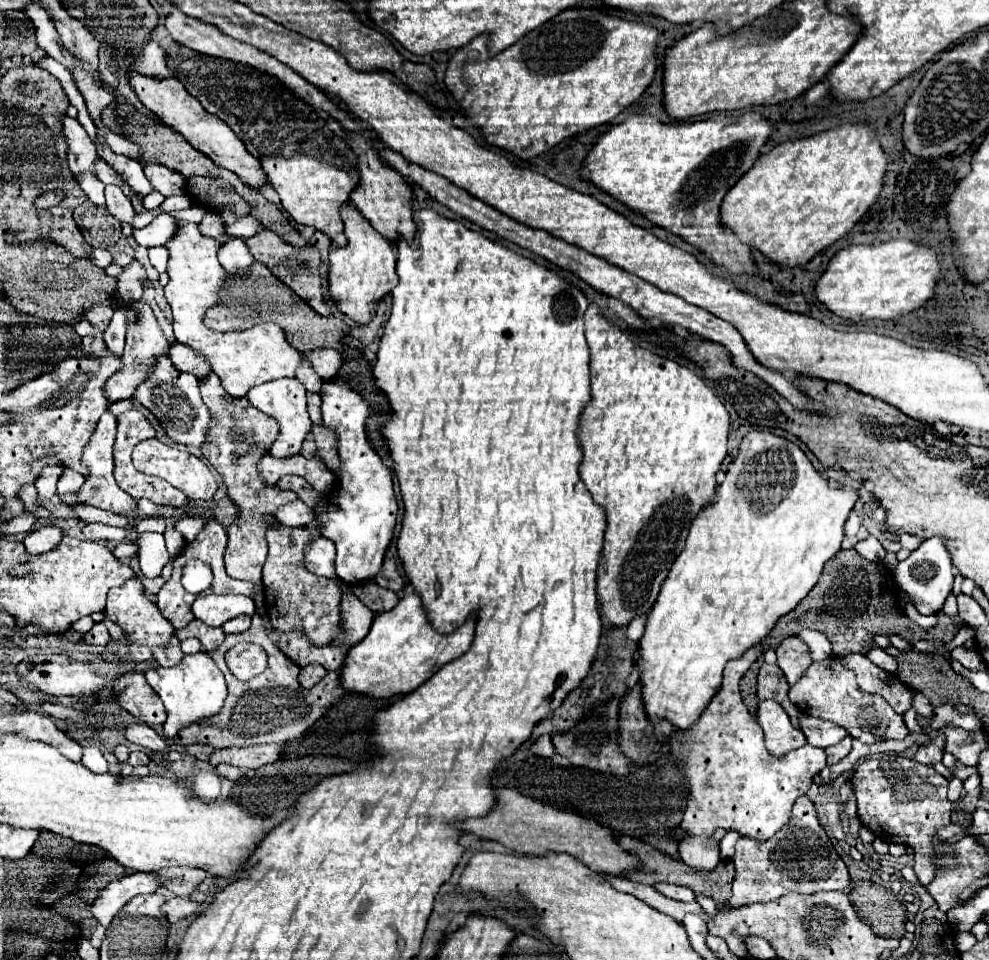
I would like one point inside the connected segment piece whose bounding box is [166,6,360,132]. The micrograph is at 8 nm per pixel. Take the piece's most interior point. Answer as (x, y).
(204, 38)

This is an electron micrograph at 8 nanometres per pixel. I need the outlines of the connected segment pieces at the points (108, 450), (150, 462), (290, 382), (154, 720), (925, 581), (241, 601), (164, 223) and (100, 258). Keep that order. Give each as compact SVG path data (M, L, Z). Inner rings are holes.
M106 410L102 414L102 418L98 420L98 426L96 426L90 442L86 444L86 448L82 452L82 464L86 464L90 474L86 476L86 482L80 488L80 492L74 496L74 500L80 504L90 504L90 506L102 508L102 510L112 512L112 514L128 514L128 512L136 510L138 500L132 498L130 494L126 494L124 490L120 490L116 480L114 480L114 474L112 474L114 472L114 460L112 460L114 436L116 436L116 416L110 410Z
M156 438L144 440L134 448L132 460L134 460L134 466L140 472L166 478L172 486L180 488L190 500L210 500L214 496L214 492L216 492L216 482L214 482L212 472L208 470L206 460L200 458L200 456L194 456L194 454L186 452L186 450L178 450L174 444L162 444Z
M278 378L278 380L270 380L266 384L258 384L258 386L250 388L246 398L250 400L252 406L256 406L264 414L272 416L274 420L278 420L280 436L278 436L278 442L274 442L270 454L276 458L286 458L286 456L298 454L306 434L312 428L312 422L310 422L308 412L306 412L306 390L304 390L304 386L296 378Z
M124 674L114 682L114 694L120 700L120 706L132 716L148 724L164 724L166 710L162 700L146 682L144 674Z
M940 536L928 538L920 544L918 550L914 550L904 562L900 562L894 570L894 580L896 584L910 594L910 600L918 608L920 614L934 614L944 606L946 596L952 590L954 574L952 574L952 554L948 550L946 540Z
M196 596L192 612L208 626L222 626L224 622L248 614L252 616L252 598L248 596Z
M162 212L146 228L134 230L134 240L146 248L162 246L172 240L174 232L178 232L178 218L168 212Z
M96 248L88 258L94 260L94 264L100 268L108 268L112 264L112 252L106 248Z

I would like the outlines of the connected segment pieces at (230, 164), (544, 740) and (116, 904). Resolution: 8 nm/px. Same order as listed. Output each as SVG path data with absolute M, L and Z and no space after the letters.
M132 68L128 70L128 80L130 80L130 86L134 88L138 100L148 108L152 110L166 126L174 128L176 132L180 132L188 144L192 144L196 150L200 150L202 154L206 154L208 158L214 160L214 164L226 168L226 170L232 170L234 174L238 174L238 178L252 186L252 188L258 188L266 182L266 174L260 166L260 160L254 158L252 154L248 154L248 150L244 148L242 140L230 130L230 126L226 122L222 122L218 116L206 112L202 108L202 104L188 94L188 90L182 86L182 82L174 76L170 78L162 78L162 80L154 80L152 76L142 76L140 72L134 72Z
M548 734L540 736L532 746L530 746L530 752L536 754L536 756L542 756L542 758L554 758L556 756L556 750L552 746L552 740Z
M134 872L130 876L124 876L112 884L108 884L100 896L96 898L96 902L92 904L92 914L94 918L108 928L112 918L134 898L140 894L152 894L158 888L162 888L162 884L168 882L166 876L154 874L154 872Z

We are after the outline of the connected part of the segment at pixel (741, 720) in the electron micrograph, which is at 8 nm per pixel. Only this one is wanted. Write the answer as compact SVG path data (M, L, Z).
M762 644L752 646L744 652L744 656L730 660L724 668L724 682L718 694L712 698L710 706L704 710L704 716L690 726L688 730L676 730L674 736L670 736L670 748L668 752L678 758L678 768L682 770L688 786L688 806L684 812L684 818L680 822L682 830L690 834L688 840L680 842L680 856L682 862L696 870L714 870L720 862L720 843L708 844L708 836L716 828L730 828L740 832L742 836L754 838L754 840L768 840L772 838L782 826L788 824L794 800L808 792L814 776L826 766L826 752L822 748L814 748L810 744L804 744L802 748L790 750L786 756L770 756L764 746L762 728L752 718L748 708L744 706L738 690L738 682L744 676L744 672L762 656Z

